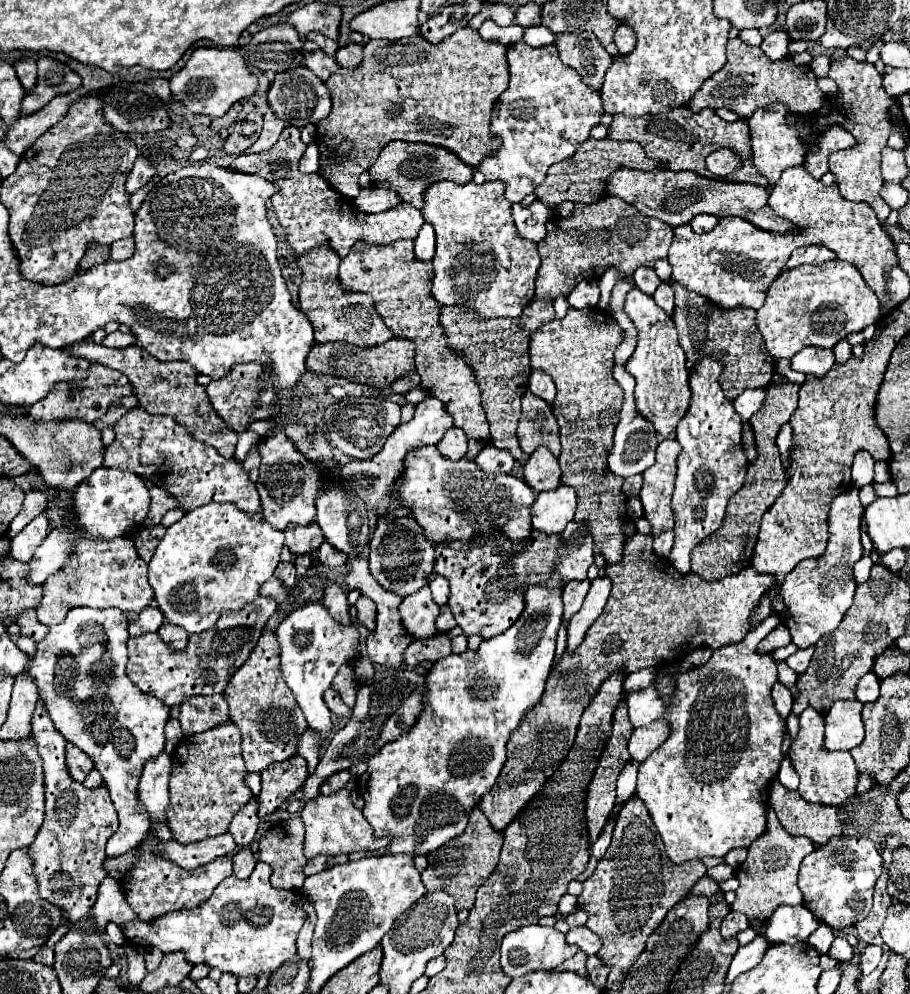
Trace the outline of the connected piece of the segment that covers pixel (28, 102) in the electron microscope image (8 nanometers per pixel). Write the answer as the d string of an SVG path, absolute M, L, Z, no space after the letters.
M43 57L39 59L37 65L39 65L37 87L23 99L23 115L35 113L43 109L53 97L69 93L75 87L81 87L81 77L75 71L71 71L65 63Z

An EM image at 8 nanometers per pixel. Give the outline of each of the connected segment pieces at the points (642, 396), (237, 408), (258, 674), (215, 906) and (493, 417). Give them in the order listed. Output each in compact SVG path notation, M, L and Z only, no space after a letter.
M633 287L627 293L625 311L639 331L639 339L631 359L625 363L625 369L635 377L635 407L641 417L653 423L655 431L669 437L675 433L677 421L685 415L691 391L689 391L689 371L685 367L685 351L679 345L677 329L673 319L657 307L653 297L645 295L641 289Z
M247 363L247 365L235 365L233 371L217 381L211 381L207 385L207 393L211 399L213 409L217 411L217 415L227 423L229 429L233 429L235 433L247 431L247 427L255 421L263 421L263 419L271 419L275 415L273 405L259 405L259 377L263 373L263 365L261 363Z
M267 631L259 637L259 643L255 645L247 663L237 669L223 695L229 703L231 721L241 729L243 759L249 773L261 773L271 763L297 755L297 743L309 725L295 701L295 695L291 689L287 689L287 683L281 677L279 641L273 631Z
M257 863L247 879L237 879L235 875L223 879L213 891L213 897L199 907L165 913L149 923L135 915L118 882L107 876L99 886L91 921L99 929L105 929L109 921L117 923L125 939L137 947L153 945L163 953L183 951L193 965L205 963L235 977L273 973L283 961L295 955L295 939L307 917L297 907L295 891L273 889L269 883L271 873L273 869L267 863Z
M535 297L517 319L483 319L471 307L461 305L441 309L441 325L447 329L447 335L451 335L451 347L463 353L477 375L483 393L483 409L491 427L491 443L497 449L507 449L519 463L523 463L523 451L517 441L517 423L521 415L521 397L527 391L531 373L529 335L551 319L555 319L555 311L549 297Z

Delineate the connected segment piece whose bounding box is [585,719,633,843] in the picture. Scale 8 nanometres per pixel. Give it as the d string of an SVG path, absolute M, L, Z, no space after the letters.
M613 719L613 735L611 735L611 739L609 739L609 743L607 743L603 755L601 755L599 767L597 767L597 771L595 771L595 775L593 775L593 781L591 781L589 793L587 793L587 811L585 811L585 813L587 813L589 841L591 841L591 843L597 841L601 829L603 829L605 823L607 823L607 815L609 815L609 811L613 809L613 803L615 803L615 783L617 783L617 777L619 777L621 769L631 761L631 755L629 755L629 751L627 751L627 741L629 741L631 733L633 733L633 725L629 723L629 719L625 719L625 721Z

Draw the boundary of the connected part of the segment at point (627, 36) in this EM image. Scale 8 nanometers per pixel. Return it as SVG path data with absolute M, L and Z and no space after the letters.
M621 23L621 25L617 27L617 31L615 31L615 45L617 45L619 53L621 53L621 55L631 53L631 51L635 49L635 43L637 43L635 31L633 31L629 25Z

